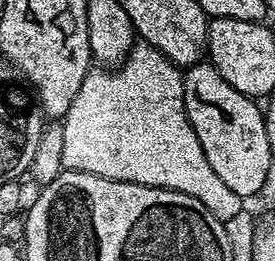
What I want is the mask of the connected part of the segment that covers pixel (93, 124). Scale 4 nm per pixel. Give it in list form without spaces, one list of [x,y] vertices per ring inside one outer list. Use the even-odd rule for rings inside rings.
[[[145,42],[135,43],[123,64],[113,70],[92,70],[80,86],[72,106],[63,117],[64,123],[64,164],[71,171],[88,172],[115,181],[148,185],[152,188],[172,189],[188,198],[196,198],[216,219],[227,222],[229,218],[244,209],[243,197],[232,194],[224,182],[208,166],[204,150],[200,150],[199,138],[188,122],[182,97],[182,72],[160,50]]]

